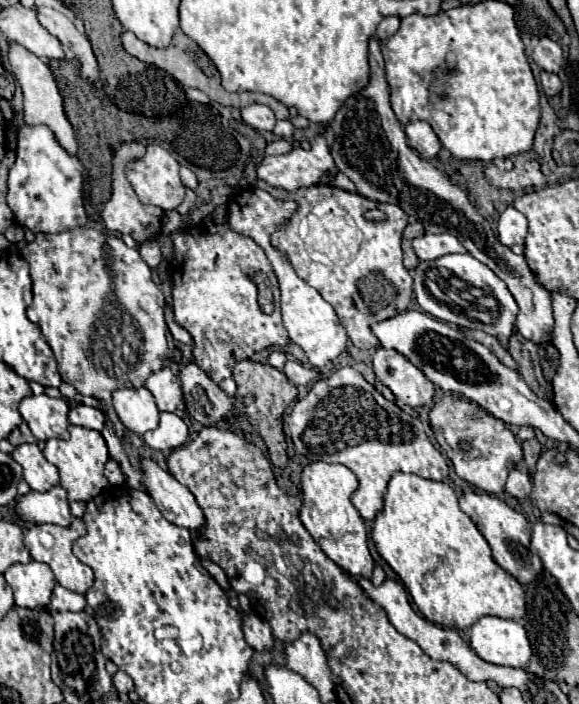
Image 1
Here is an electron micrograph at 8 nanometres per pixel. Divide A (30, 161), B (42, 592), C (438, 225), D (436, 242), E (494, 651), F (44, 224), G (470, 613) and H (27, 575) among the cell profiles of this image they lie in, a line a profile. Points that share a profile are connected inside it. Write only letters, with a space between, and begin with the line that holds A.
A F
B H
C
D
E
G

